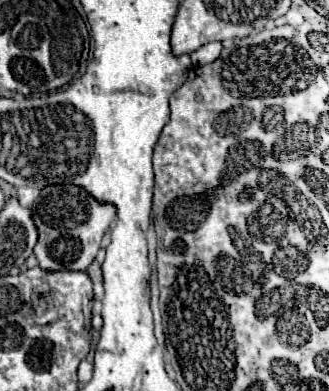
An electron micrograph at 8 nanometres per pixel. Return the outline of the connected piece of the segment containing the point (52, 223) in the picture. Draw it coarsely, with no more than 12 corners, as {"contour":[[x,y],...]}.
{"contour":[[79,185],[35,199],[35,257],[85,271],[116,208]]}

